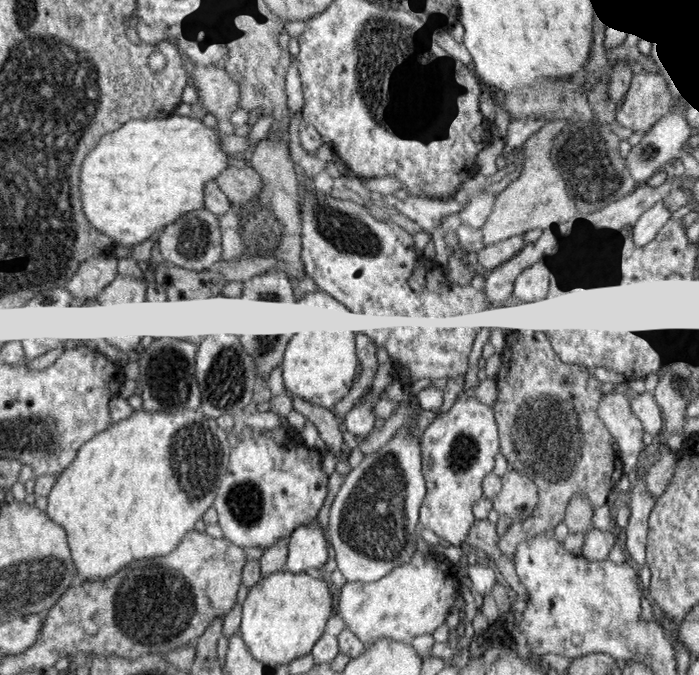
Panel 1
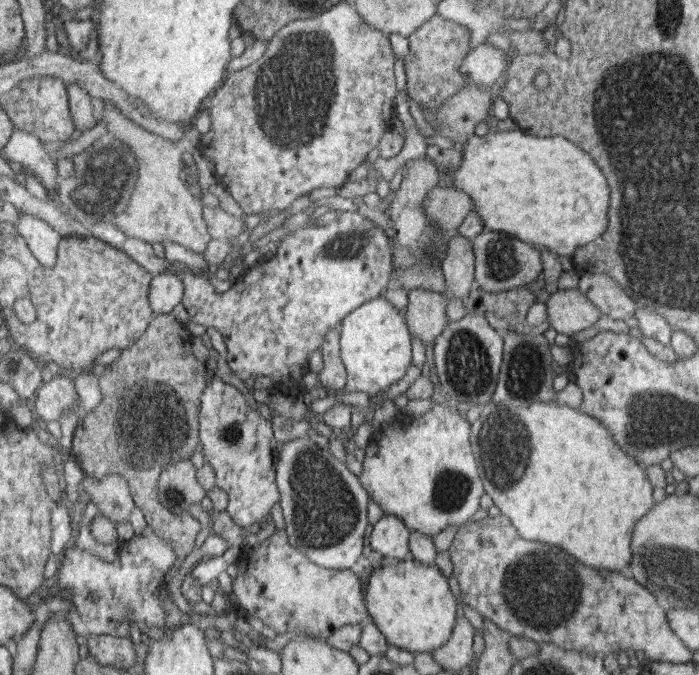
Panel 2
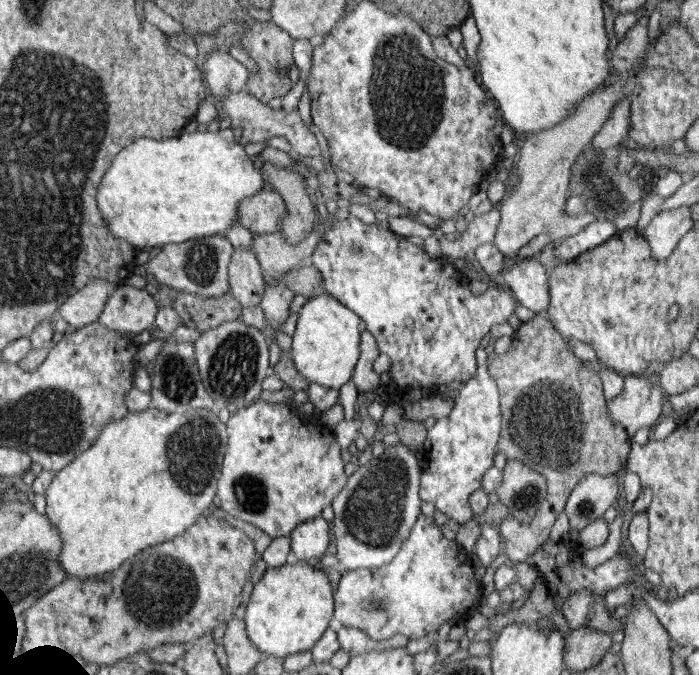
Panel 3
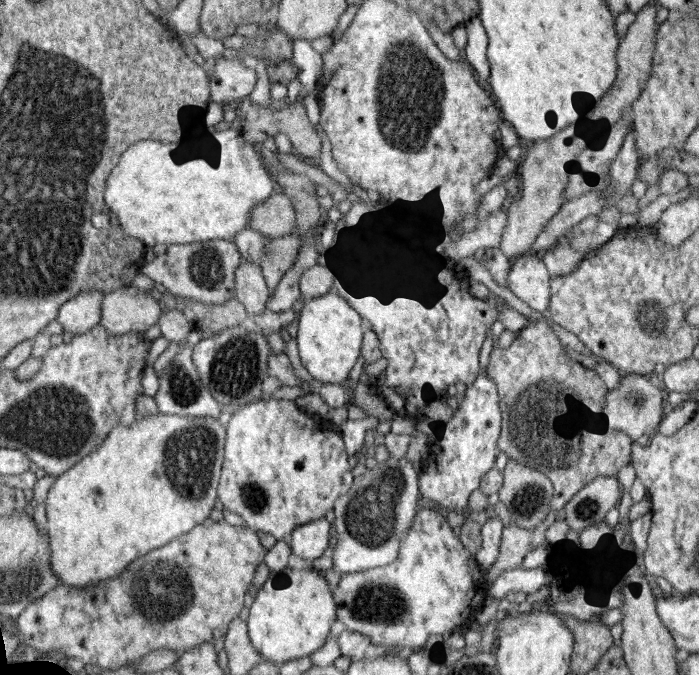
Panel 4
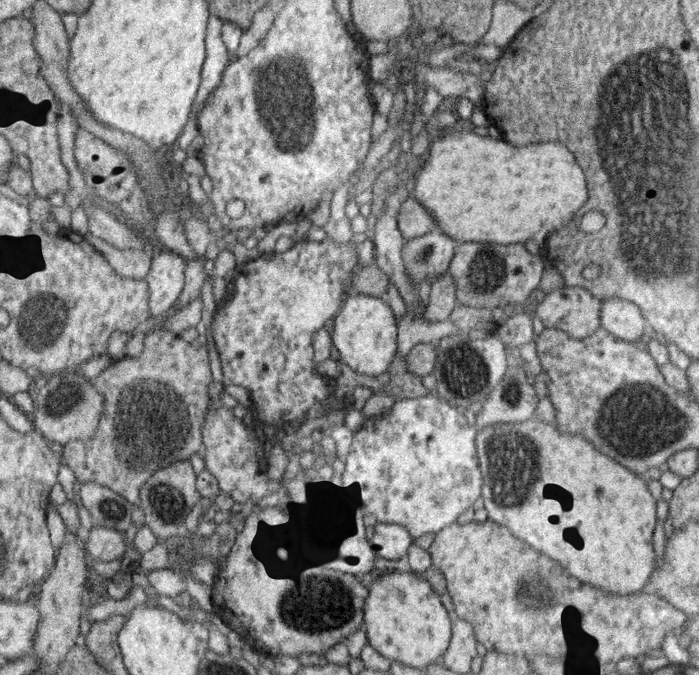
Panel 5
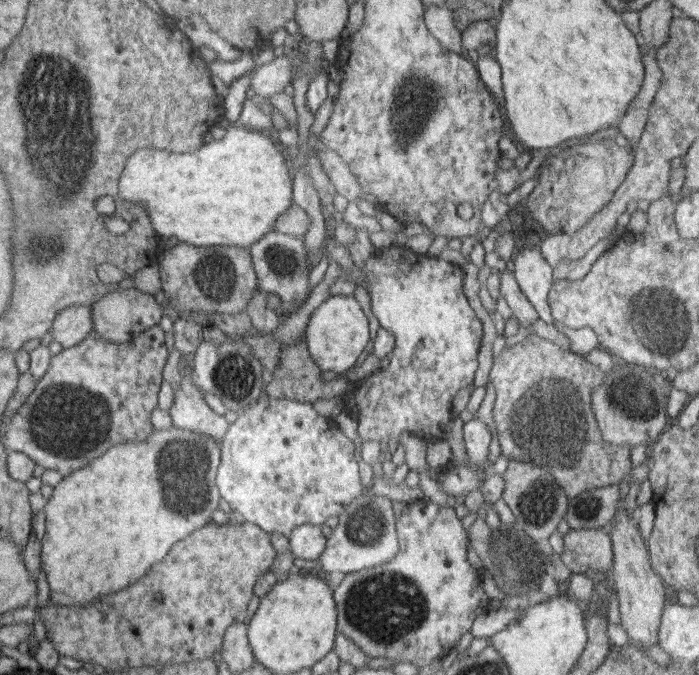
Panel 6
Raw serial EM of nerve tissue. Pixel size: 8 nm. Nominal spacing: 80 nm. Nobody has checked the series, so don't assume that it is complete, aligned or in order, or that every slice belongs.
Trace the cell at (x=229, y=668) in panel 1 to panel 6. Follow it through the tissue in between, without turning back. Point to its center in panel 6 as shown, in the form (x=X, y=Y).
(x=236, y=651)

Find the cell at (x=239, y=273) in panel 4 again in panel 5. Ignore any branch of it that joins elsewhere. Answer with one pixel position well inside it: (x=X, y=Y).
(x=442, y=302)

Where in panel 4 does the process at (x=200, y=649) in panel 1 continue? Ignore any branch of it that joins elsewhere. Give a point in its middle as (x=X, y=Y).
(x=200, y=667)

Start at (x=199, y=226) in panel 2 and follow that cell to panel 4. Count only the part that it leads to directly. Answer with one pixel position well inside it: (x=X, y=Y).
(x=544, y=174)

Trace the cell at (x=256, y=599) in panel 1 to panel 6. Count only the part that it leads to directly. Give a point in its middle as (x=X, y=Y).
(x=295, y=626)

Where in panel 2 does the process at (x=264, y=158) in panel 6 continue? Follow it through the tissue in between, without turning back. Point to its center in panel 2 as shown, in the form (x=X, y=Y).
(x=542, y=191)

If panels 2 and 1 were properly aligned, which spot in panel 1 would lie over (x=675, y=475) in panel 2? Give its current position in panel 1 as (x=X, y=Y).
(x=23, y=491)

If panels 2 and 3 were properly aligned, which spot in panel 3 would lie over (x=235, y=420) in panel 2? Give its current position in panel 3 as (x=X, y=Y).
(x=463, y=420)

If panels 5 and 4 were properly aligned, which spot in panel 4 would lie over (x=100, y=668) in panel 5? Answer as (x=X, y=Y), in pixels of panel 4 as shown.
(x=599, y=667)

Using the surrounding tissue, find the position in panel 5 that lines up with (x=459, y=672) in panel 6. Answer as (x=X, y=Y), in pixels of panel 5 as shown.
(x=240, y=672)

